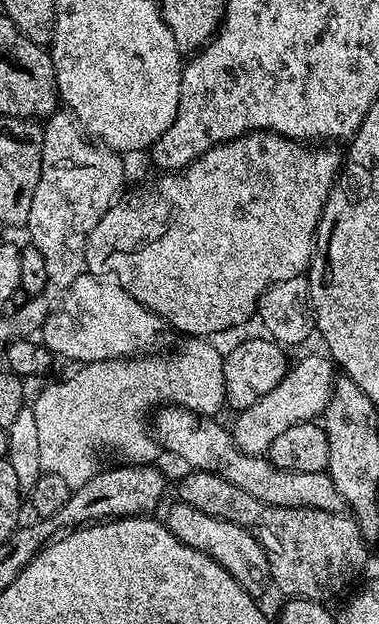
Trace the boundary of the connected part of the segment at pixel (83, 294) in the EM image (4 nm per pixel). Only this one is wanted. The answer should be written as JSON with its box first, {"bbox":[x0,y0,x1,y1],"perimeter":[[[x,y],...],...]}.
{"bbox":[40,273,164,365],"perimeter":[[[84,273],[70,287],[70,307],[55,309],[40,329],[40,343],[59,360],[71,359],[74,365],[104,363],[107,359],[128,359],[149,352],[158,343],[164,324],[136,297],[124,293],[120,285],[106,277]]]}

